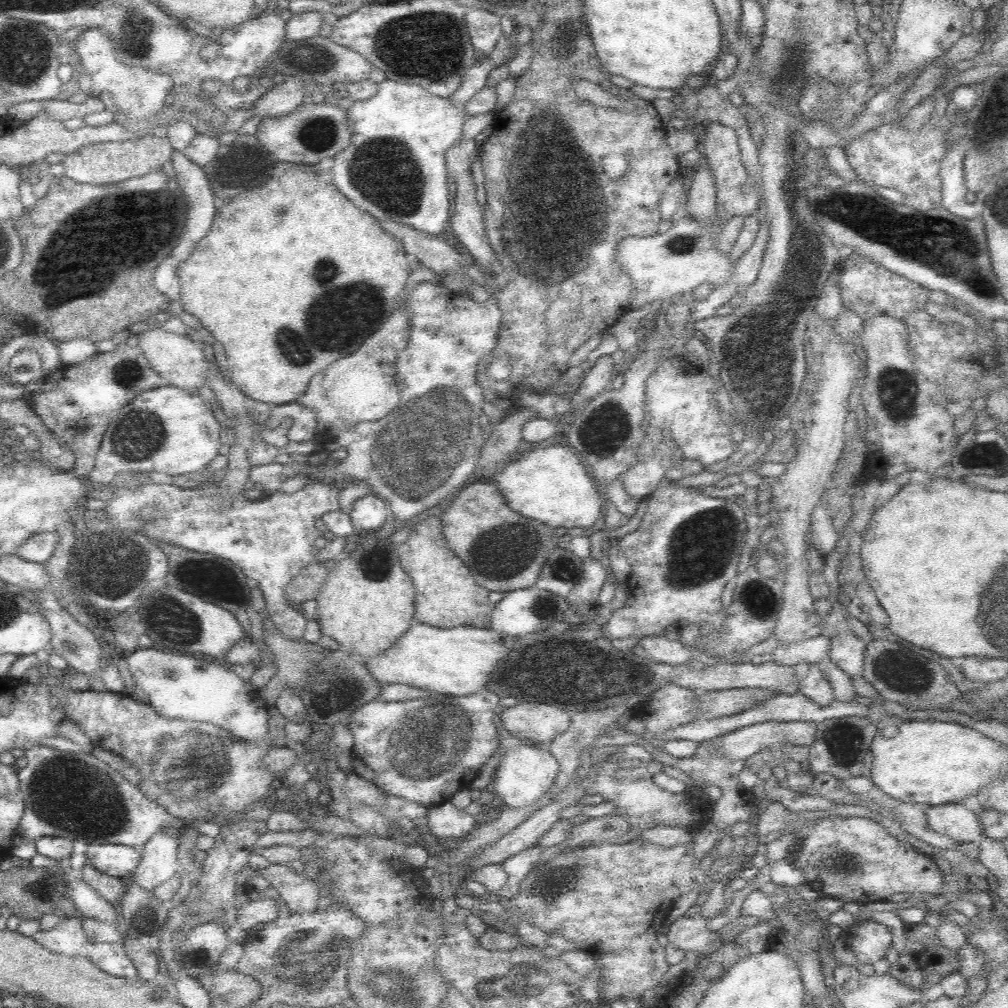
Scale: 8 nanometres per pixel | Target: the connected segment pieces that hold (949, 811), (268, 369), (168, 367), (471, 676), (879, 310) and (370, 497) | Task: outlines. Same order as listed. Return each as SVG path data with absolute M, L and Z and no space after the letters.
M958 802L925 807L928 825L934 832L946 835L959 843L981 843L984 832L976 811Z
M294 168L270 175L260 188L246 190L242 194L232 196L222 206L220 216L218 214L214 216L208 234L202 240L198 240L192 254L187 256L186 260L181 260L177 266L176 274L179 278L180 291L178 299L183 304L184 312L196 316L201 322L200 325L210 331L215 340L222 343L227 358L225 369L228 371L228 378L240 388L250 403L260 401L276 406L299 399L306 392L310 379L315 374L326 370L326 366L332 364L334 360L354 352L364 340L368 339L368 336L376 332L376 328L400 304L400 296L410 282L410 263L408 263L408 254L404 250L404 243L392 233L384 231L380 224L381 220L352 204L330 182L330 179L326 180L322 176L324 173L312 172L306 168Z
M149 328L137 334L140 349L148 359L149 365L156 371L164 381L164 385L172 385L180 388L198 390L207 386L207 360L204 355L204 346L191 333L184 336L161 328Z
M414 624L391 647L379 655L368 657L364 664L372 677L380 683L402 684L428 688L444 694L466 696L486 687L495 666L516 644L516 636L502 634L488 628L461 626L434 628L430 624Z
M852 254L839 266L842 268L838 276L838 287L840 287L843 306L855 312L863 321L872 316L894 316L906 321L910 314L924 310L928 302L929 289L884 268L876 261Z
M372 492L355 500L352 503L349 515L351 516L355 530L358 532L356 536L360 532L380 528L390 512L391 510L386 500L376 496Z

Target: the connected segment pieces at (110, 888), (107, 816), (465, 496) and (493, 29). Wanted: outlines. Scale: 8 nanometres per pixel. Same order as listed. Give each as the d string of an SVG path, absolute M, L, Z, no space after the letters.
M86 863L81 871L79 872L79 877L81 880L83 880L88 888L91 888L98 896L101 896L106 902L109 902L112 905L117 905L118 908L118 901L120 899L120 896L122 896L126 882L120 882L120 880L125 879L119 879L118 877L108 876L107 874L104 874L103 872L100 872L99 870L96 870L91 864Z
M32 746L25 749L27 765L17 769L20 781L19 796L25 804L22 818L18 826L18 834L24 838L42 837L70 838L70 840L86 840L86 844L100 843L123 844L141 852L150 835L160 828L175 826L176 821L168 811L156 801L152 801L135 784L128 782L109 764L102 762L92 754L85 752L61 752L56 747Z
M474 482L464 486L448 498L444 512L440 514L442 533L448 549L464 560L476 582L488 590L510 592L516 588L528 588L537 582L538 576L556 548L558 536L546 524L516 514L506 504L497 486L488 482Z
M468 8L464 17L466 30L469 32L471 44L476 50L478 56L486 56L490 54L492 49L496 47L496 41L504 34L500 26L500 18L497 14L484 9Z

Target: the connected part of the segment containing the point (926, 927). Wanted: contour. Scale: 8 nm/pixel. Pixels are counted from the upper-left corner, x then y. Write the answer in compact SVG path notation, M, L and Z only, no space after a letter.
M926 921L918 924L906 925L905 949L897 960L891 963L889 973L900 981L900 984L916 991L926 991L940 982L944 976L960 971L958 953L954 949L944 946L938 939L937 928L930 926Z

